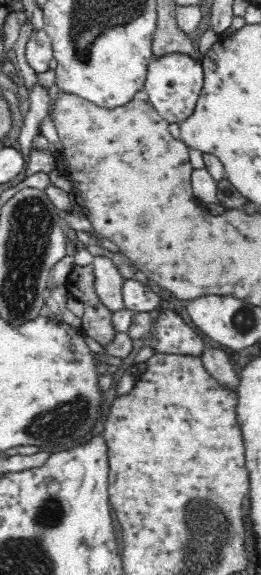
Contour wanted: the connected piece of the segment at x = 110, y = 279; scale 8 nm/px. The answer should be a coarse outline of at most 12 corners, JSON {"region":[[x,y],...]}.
{"region":[[94,256],[100,300],[112,311],[126,309],[126,276],[116,262]]}

